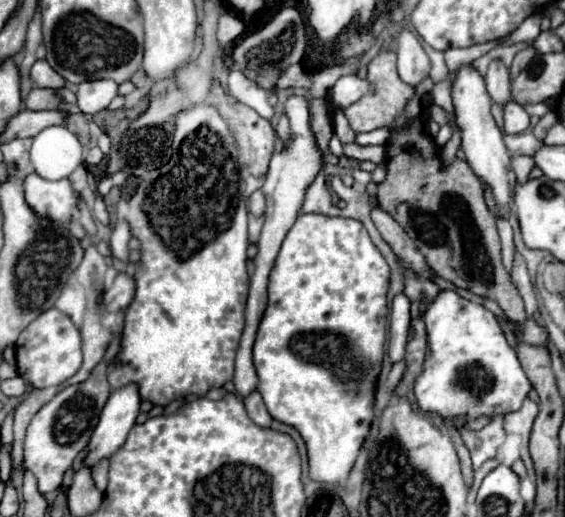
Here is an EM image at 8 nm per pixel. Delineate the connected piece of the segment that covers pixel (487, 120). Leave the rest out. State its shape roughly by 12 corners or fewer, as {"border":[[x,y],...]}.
{"border":[[453,73],[451,97],[469,167],[509,217],[517,179],[491,115],[485,77]]}

